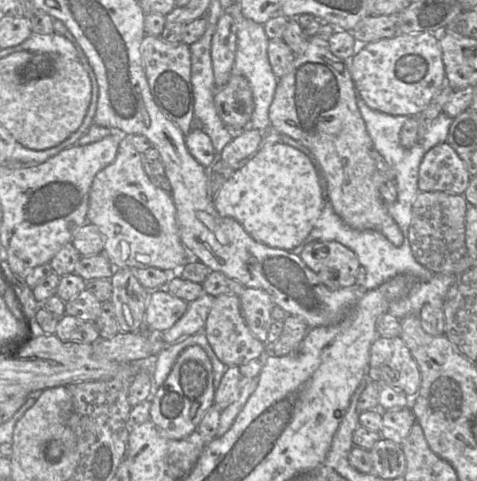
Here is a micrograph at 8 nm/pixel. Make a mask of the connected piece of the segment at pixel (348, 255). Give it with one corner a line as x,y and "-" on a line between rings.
311,241
300,257
330,290
355,286
360,263
356,254
341,243

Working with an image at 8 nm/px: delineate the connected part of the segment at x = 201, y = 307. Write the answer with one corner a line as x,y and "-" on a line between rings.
205,293
189,302
183,316
162,333
165,344
170,345
182,341
188,336
204,332
204,326
215,298
216,296

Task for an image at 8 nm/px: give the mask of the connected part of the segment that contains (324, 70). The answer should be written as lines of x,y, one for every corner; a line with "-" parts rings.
317,37
308,38
305,52
296,55
290,71
279,79
269,108
270,122
280,133
299,141
312,152
324,197
344,223
357,230
378,231
393,245
401,246
404,241
403,234
389,215
375,184
376,164
372,157
373,142
358,109
356,94
350,70
344,60
331,53
327,41

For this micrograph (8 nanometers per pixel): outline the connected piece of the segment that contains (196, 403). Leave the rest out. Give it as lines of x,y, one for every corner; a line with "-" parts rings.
198,345
186,348
177,358
165,382
151,402
149,419
171,439
179,440
194,432
204,414
214,404
215,388
211,361

